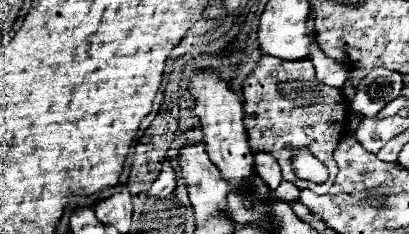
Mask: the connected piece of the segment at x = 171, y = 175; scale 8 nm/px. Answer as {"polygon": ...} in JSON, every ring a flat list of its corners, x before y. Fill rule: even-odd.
{"polygon":[[166,160,162,166,160,176,156,178,156,184,152,184,148,196,156,196,156,198,164,198,168,194,172,194,176,188,176,172,172,168,172,164]]}

